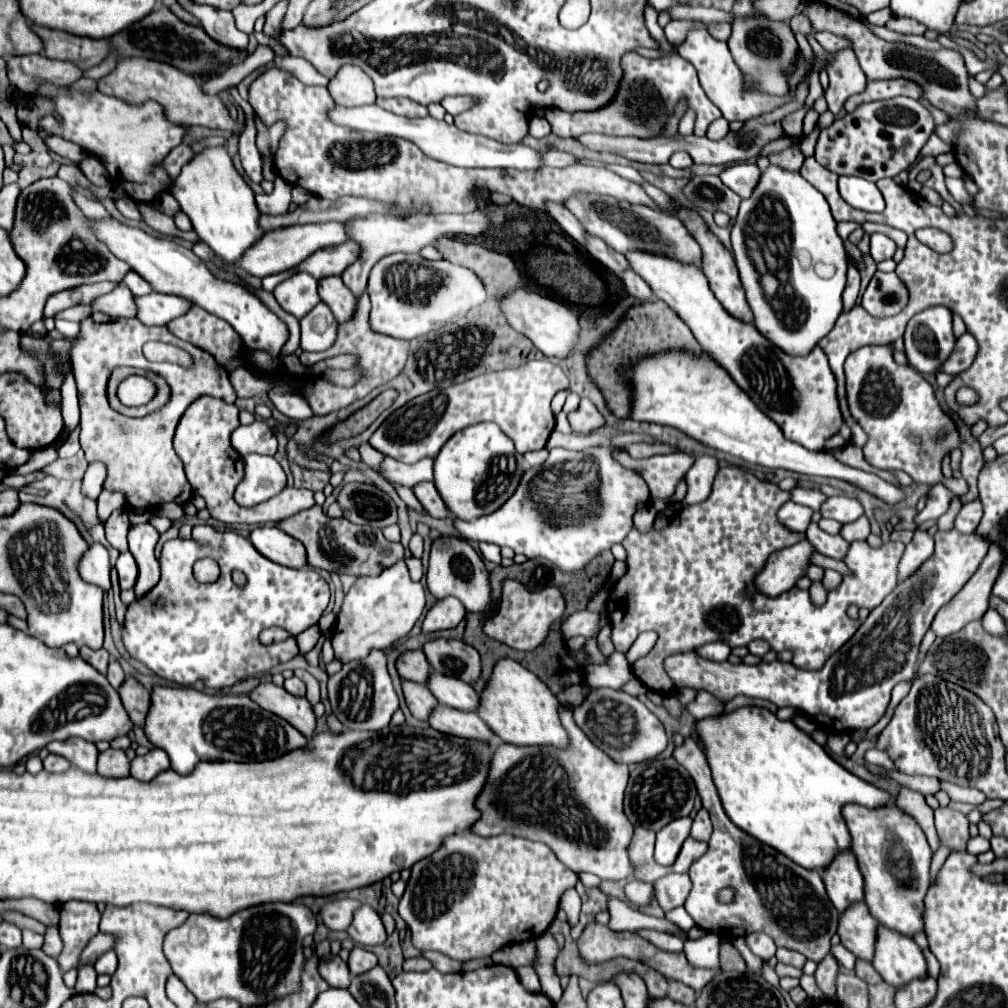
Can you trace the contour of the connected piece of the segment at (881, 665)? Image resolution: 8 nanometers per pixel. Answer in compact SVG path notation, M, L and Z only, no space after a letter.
M956 528L948 532L938 530L934 538L934 554L916 570L916 574L912 574L908 580L900 580L896 588L870 610L858 632L824 664L822 670L800 670L792 662L780 660L762 662L758 666L730 662L716 664L696 656L694 650L668 656L668 660L664 660L664 670L676 688L690 686L706 690L726 702L736 694L746 694L752 698L770 700L778 708L794 706L810 718L816 718L816 722L822 720L822 726L828 726L830 732L870 728L882 718L890 702L892 688L898 682L912 682L916 678L918 648L936 612L948 604L970 580L990 546L988 540L980 540L980 536L974 532L962 534L956 532Z

